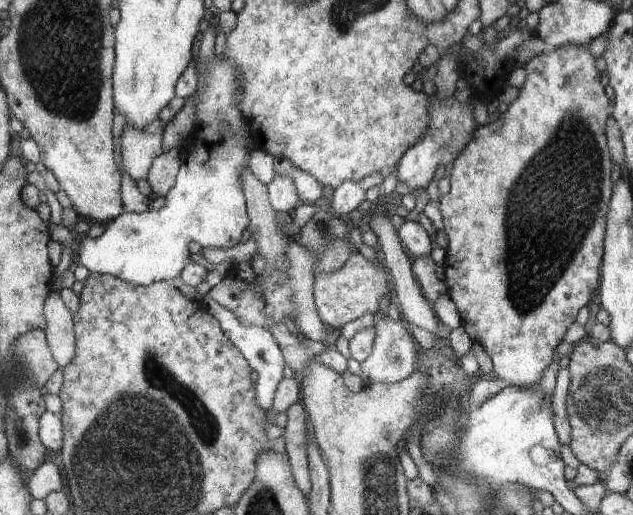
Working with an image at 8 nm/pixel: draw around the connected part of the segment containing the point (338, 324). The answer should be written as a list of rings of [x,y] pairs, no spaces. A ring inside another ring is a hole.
[[[354,252],[345,262],[345,265],[330,274],[317,274],[313,278],[313,297],[320,320],[332,329],[342,329],[351,320],[356,320],[367,312],[376,314],[378,302],[382,296],[393,296],[390,276],[381,257],[378,262],[366,260],[362,253]]]

